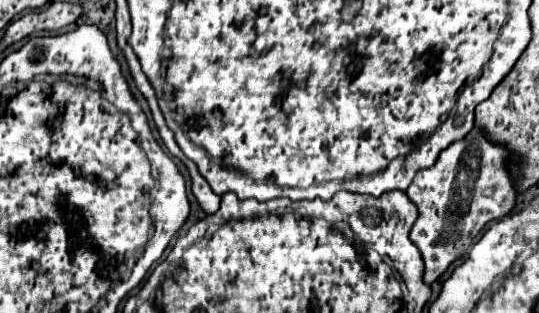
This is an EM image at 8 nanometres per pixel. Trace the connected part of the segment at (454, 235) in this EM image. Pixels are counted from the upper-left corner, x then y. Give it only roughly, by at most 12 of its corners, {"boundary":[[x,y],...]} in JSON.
{"boundary":[[480,126],[416,172],[426,284],[520,196],[520,158]]}

